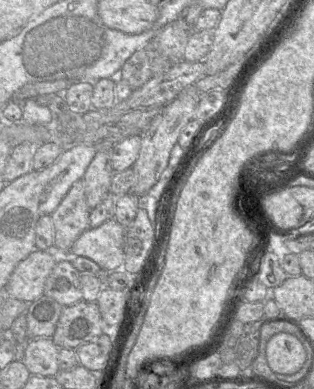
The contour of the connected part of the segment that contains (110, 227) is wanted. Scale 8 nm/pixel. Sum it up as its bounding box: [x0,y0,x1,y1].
[68,218,125,272]

